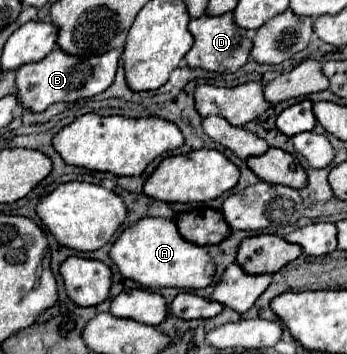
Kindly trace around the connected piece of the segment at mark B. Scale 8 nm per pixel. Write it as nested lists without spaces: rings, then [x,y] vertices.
[[[56,48],[44,60],[26,64],[16,72],[16,98],[30,112],[44,112],[50,104],[56,102],[76,102],[82,98],[92,98],[104,92],[114,82],[118,58],[120,50],[110,50],[106,54],[90,58],[78,58]]]

